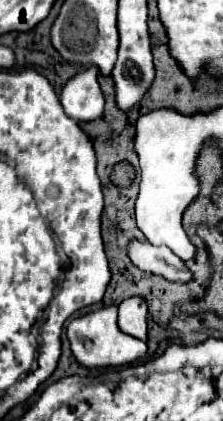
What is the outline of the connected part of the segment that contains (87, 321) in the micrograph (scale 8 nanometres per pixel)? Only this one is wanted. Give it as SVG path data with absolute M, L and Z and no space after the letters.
M108 306L102 308L98 312L86 314L78 320L72 320L68 324L66 336L70 340L70 348L72 354L76 356L78 364L84 366L86 370L98 370L98 368L118 368L118 366L128 366L128 364L136 364L140 360L146 358L148 354L148 346L146 342L132 338L128 334L124 334L118 324L116 324L116 306Z

